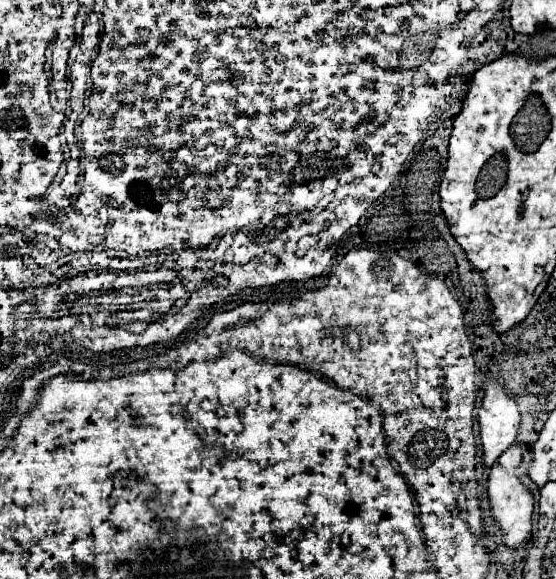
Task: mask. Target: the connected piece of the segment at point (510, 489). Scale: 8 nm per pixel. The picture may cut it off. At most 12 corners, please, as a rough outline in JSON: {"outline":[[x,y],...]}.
{"outline":[[525,446],[489,470],[491,518],[507,550],[531,534],[533,496],[517,478]]}

